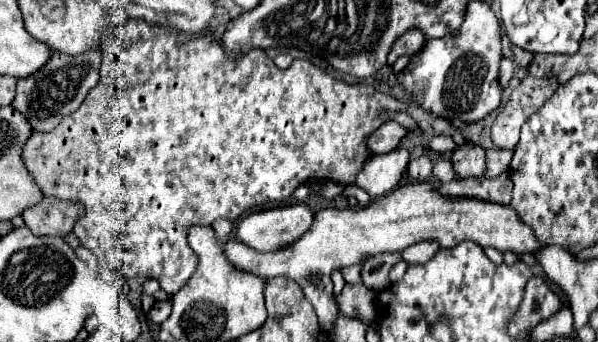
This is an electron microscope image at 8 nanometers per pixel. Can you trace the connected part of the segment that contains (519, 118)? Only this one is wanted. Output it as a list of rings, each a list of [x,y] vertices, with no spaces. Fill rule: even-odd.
[[[525,77],[511,93],[507,105],[497,115],[491,127],[491,139],[499,149],[513,151],[519,141],[519,131],[529,117],[543,107],[543,103],[555,93],[555,79]]]

